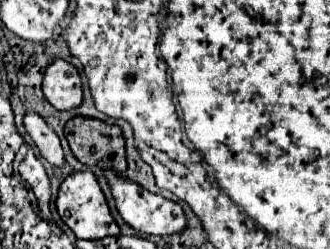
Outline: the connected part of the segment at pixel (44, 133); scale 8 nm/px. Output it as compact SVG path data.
M26 112L24 116L24 126L26 132L32 136L34 144L38 146L42 158L46 158L50 164L54 166L62 166L64 164L64 154L62 154L62 146L60 146L60 138L56 136L56 132L44 122L42 116L38 116L36 112Z

